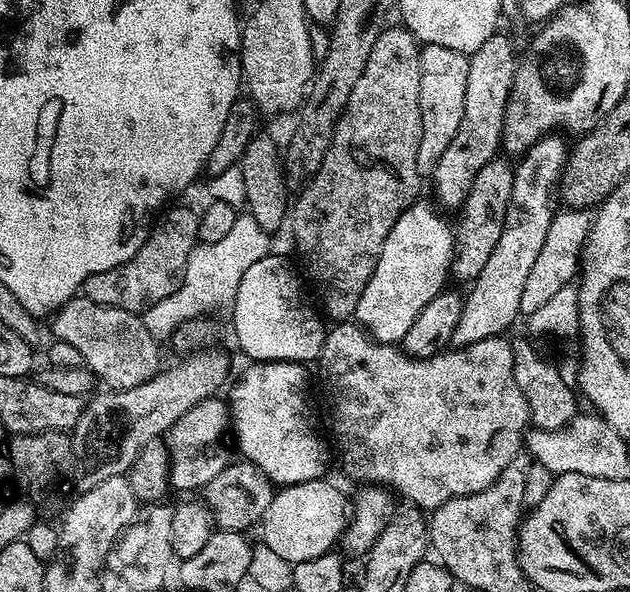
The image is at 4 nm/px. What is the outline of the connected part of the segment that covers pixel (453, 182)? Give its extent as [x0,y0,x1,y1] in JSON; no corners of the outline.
[430,32,518,211]

